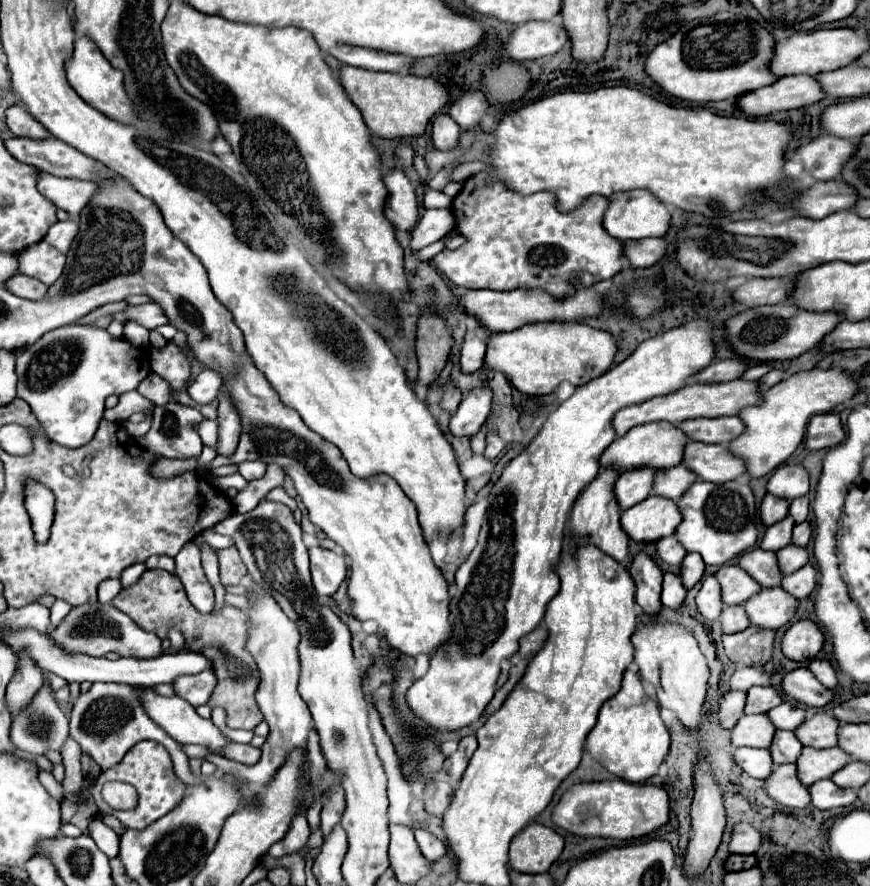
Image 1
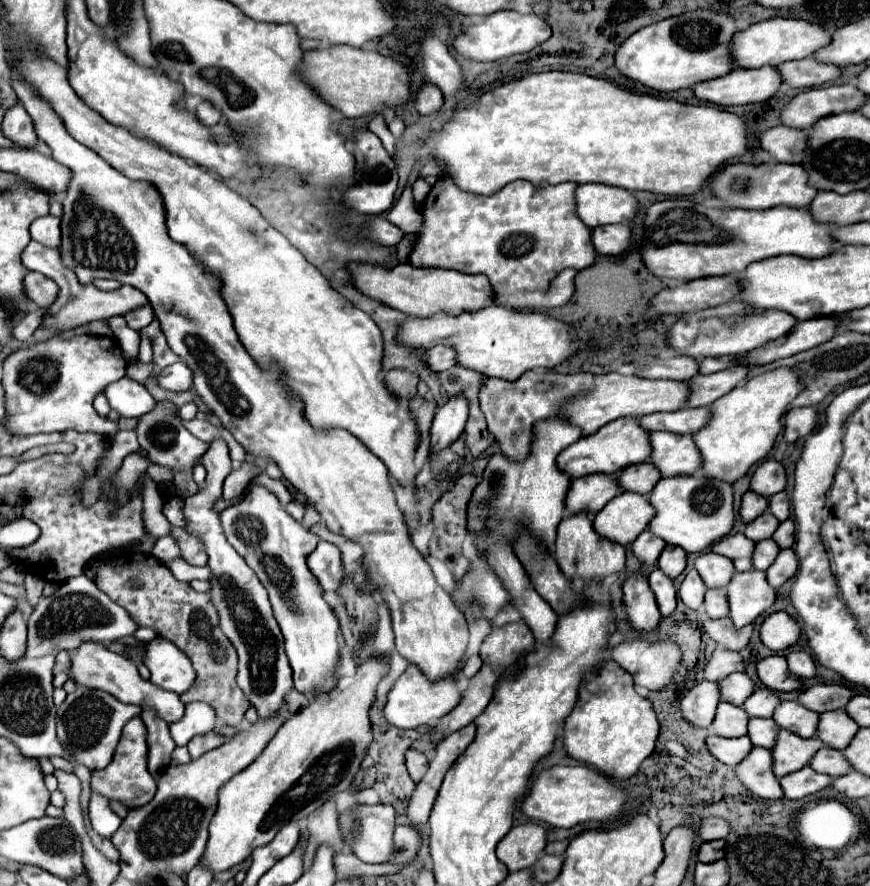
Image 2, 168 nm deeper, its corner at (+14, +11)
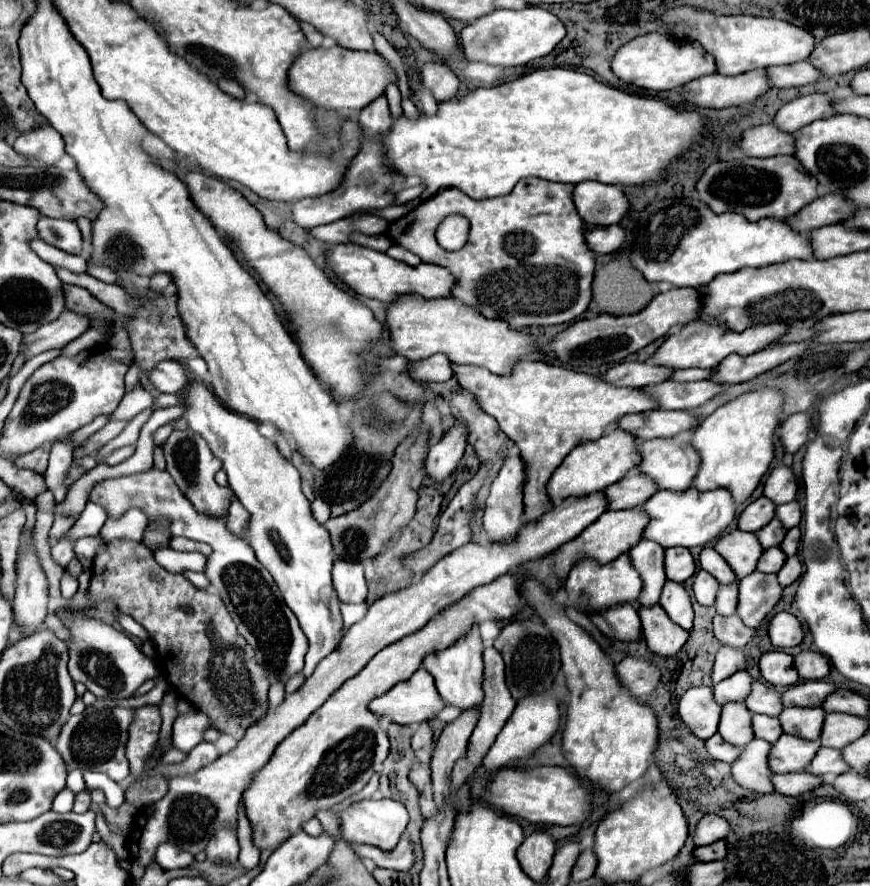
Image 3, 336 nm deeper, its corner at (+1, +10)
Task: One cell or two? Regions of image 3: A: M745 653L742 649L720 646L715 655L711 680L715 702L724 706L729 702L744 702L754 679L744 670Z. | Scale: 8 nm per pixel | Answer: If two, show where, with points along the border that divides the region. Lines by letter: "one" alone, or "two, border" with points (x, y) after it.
A: two, border (743, 669), (733, 675), (728, 675), (714, 685)

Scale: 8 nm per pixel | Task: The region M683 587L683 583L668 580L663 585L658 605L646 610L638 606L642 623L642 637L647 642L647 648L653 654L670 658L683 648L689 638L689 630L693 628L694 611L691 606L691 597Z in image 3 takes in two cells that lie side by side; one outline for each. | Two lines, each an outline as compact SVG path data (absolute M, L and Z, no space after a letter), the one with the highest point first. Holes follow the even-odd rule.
M668 580L663 585L658 606L665 611L666 616L678 627L689 631L693 628L694 611L691 597L683 587L683 583Z
M655 605L646 610L638 606L642 623L642 637L647 648L653 654L670 658L683 648L689 638L689 632L674 624L661 606Z

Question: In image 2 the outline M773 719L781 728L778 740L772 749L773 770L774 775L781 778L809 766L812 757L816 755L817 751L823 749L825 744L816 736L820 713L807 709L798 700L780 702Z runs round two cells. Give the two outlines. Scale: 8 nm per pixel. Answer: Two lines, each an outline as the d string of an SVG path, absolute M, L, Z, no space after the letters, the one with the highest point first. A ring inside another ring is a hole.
M798 700L782 701L776 708L773 719L781 729L811 738L816 736L820 713L807 709Z
M781 729L772 749L774 775L779 778L785 777L809 766L812 757L823 747L825 744L818 736L804 738L787 729Z

